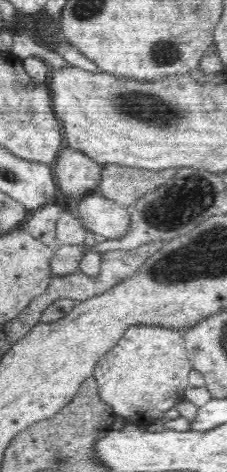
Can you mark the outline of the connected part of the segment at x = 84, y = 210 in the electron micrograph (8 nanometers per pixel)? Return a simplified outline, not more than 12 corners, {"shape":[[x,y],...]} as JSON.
{"shape":[[93,192],[78,201],[78,218],[98,238],[130,229],[129,206]]}

